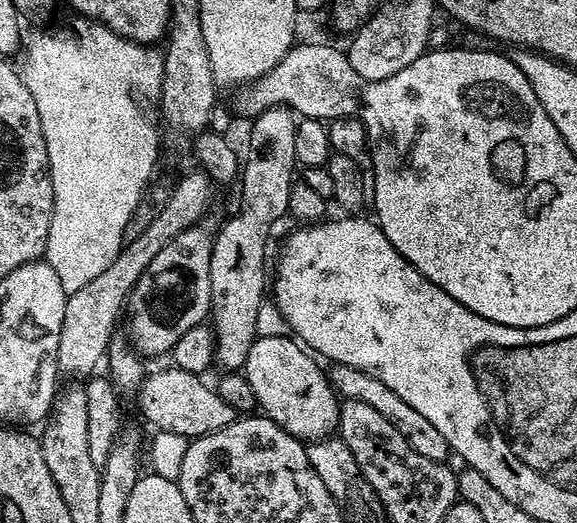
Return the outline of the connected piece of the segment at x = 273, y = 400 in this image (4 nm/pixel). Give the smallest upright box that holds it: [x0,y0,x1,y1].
[241,334,341,440]

